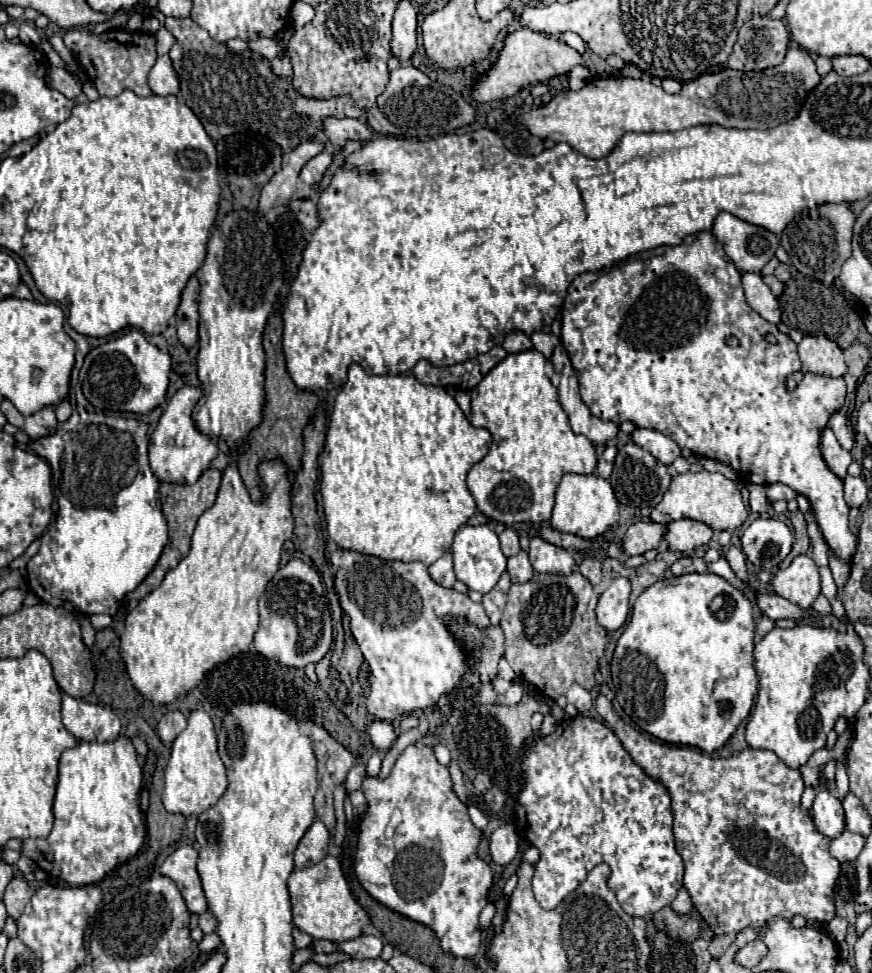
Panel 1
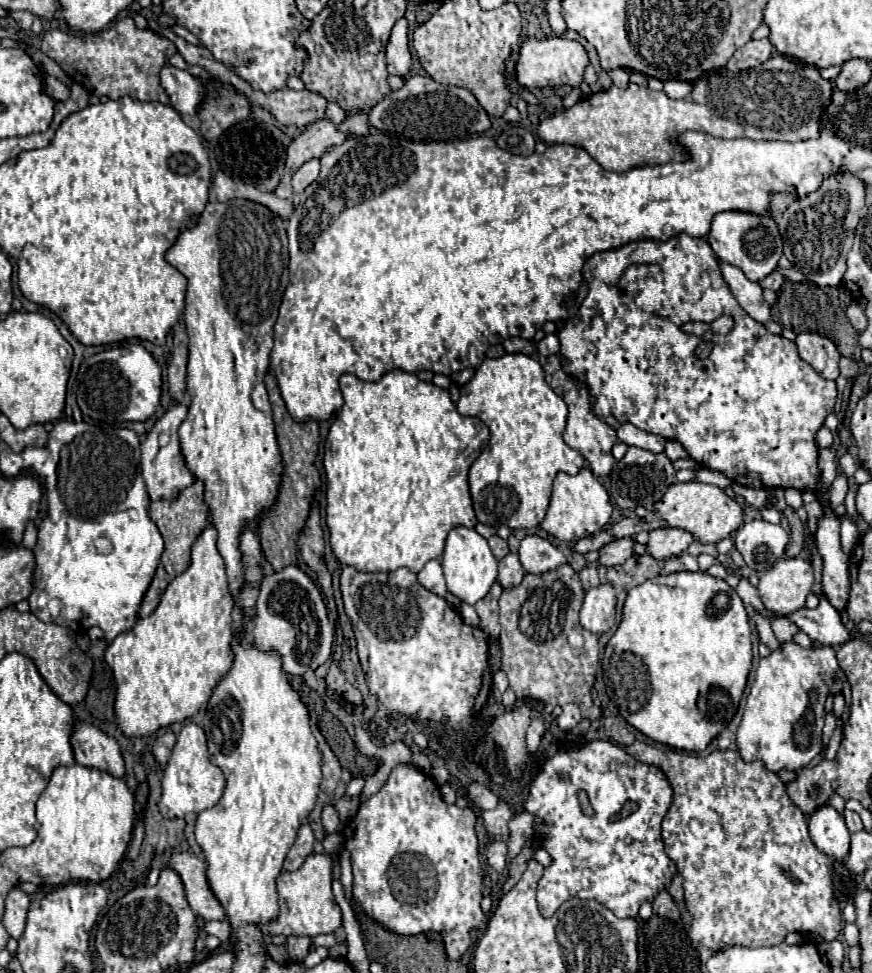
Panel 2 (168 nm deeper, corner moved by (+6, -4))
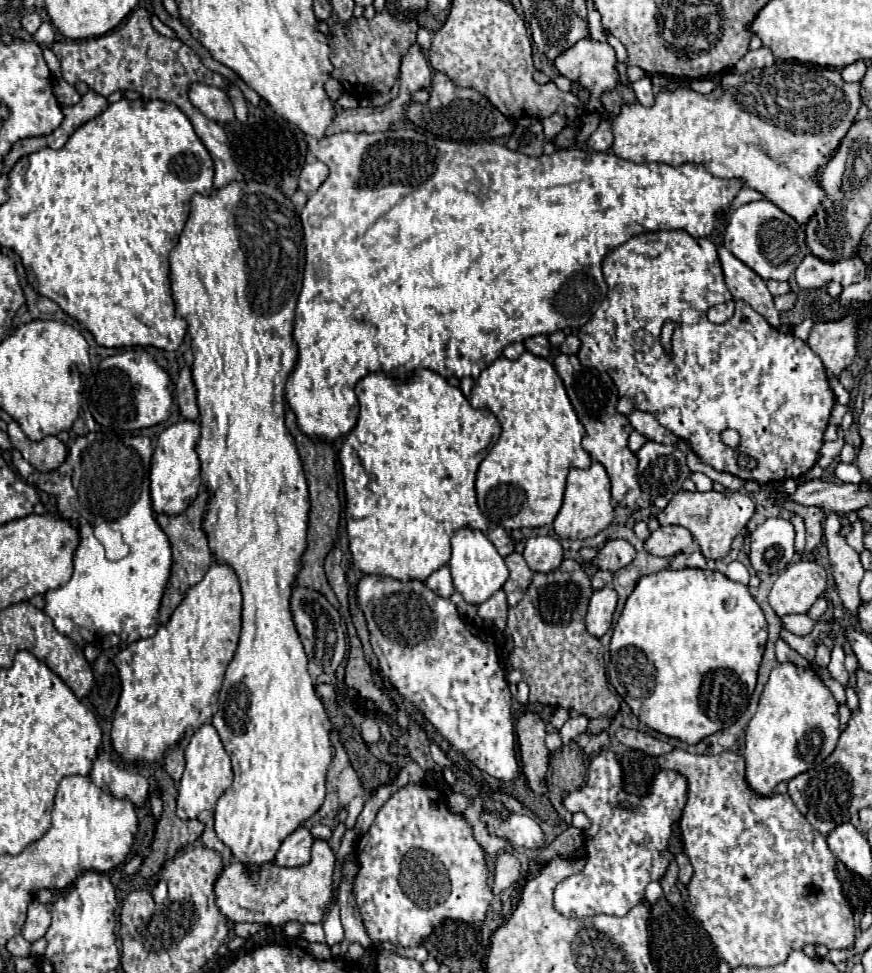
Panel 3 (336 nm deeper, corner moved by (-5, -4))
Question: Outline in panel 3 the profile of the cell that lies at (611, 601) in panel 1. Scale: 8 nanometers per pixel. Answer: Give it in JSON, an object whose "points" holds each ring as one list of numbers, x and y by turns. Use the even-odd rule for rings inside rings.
{"points":[[603,588,593,592,585,616,587,632,595,638,601,638,611,628,615,608,617,608,617,592,613,588]]}

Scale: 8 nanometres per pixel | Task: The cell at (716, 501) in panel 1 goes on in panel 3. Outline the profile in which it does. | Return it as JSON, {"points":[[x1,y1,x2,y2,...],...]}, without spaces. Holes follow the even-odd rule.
{"points":[[677,492,665,510,659,512,661,526,683,526,693,534,693,542,699,546,701,554,711,560,721,560,729,554,733,538,747,526,753,518,755,504,747,494,741,492]]}

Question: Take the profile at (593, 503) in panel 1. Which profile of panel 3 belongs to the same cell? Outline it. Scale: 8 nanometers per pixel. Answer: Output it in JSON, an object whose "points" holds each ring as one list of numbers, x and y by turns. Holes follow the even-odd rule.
{"points":[[593,462,587,470,571,468,567,476,567,490,563,498,563,506,553,522,555,532,561,538,577,540,577,538,591,538,597,536,613,522,613,498,611,498,611,484,605,468,599,462]]}

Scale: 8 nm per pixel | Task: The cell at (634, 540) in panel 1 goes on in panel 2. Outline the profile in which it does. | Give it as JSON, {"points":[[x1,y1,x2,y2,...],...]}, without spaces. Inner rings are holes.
{"points":[[620,538,612,540,600,550,600,564,604,566,618,566,624,564,634,554,634,538]]}

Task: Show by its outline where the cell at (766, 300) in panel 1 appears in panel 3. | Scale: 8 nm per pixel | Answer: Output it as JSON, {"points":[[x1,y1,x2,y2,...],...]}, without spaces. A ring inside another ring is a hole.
{"points":[[723,244,717,246,721,268,725,274,725,284,735,300,747,302,755,312,759,312,773,328,781,328,779,312,773,304,773,296,765,282,741,260,737,260]]}

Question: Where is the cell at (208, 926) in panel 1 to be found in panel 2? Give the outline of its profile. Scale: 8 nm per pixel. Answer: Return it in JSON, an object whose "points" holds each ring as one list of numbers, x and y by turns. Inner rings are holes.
{"points":[[210,920,210,922,206,922,206,924,204,924,204,930,206,930,206,934,216,936,216,938,220,938,220,940,228,940,228,936,230,936,230,926,228,926,228,922,220,922,220,920]]}

